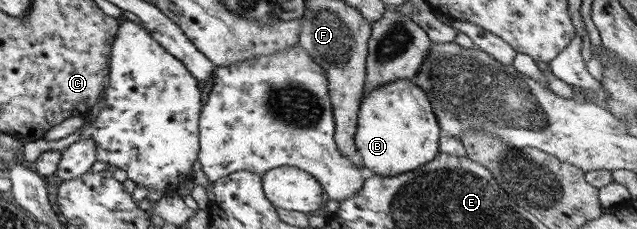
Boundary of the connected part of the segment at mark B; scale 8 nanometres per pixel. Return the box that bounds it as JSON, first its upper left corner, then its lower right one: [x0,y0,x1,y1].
[354,79,441,178]

